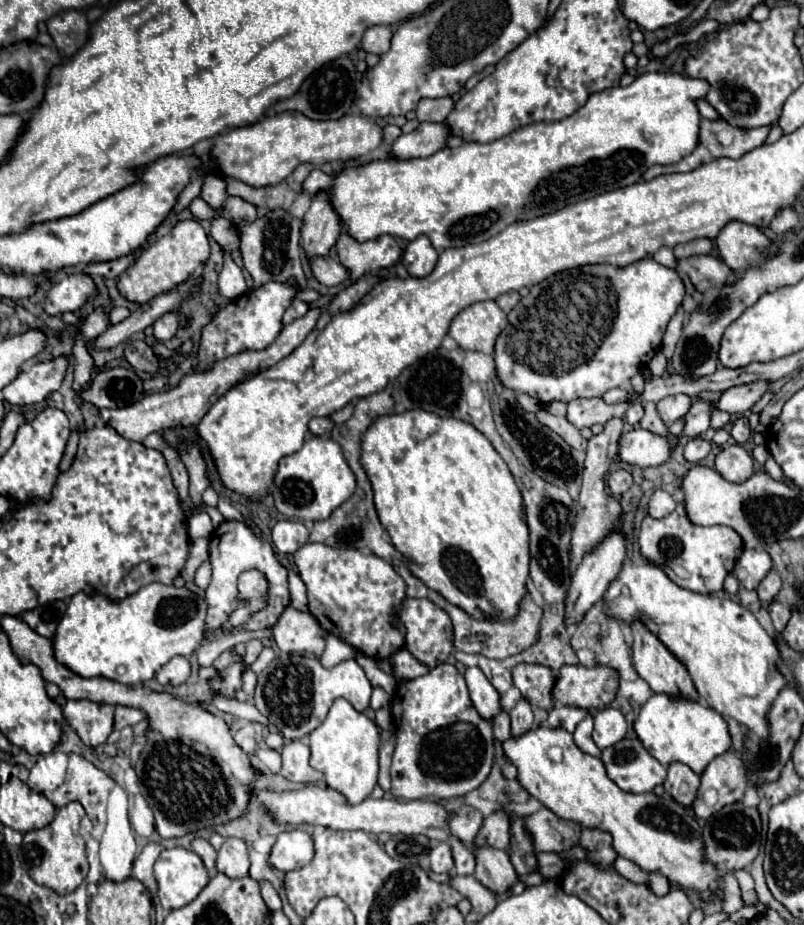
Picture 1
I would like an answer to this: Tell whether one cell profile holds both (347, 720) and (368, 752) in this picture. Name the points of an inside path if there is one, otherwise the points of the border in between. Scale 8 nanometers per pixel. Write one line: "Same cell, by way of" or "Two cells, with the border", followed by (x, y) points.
Same cell, by way of (358, 737)

